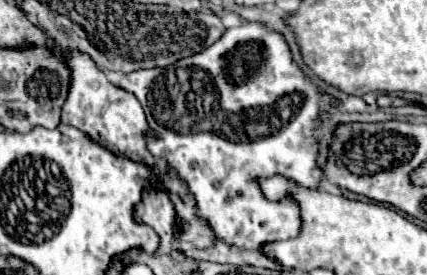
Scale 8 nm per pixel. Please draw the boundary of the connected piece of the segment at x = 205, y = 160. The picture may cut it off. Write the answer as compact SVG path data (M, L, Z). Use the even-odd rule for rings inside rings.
M249 21L243 23L239 27L231 27L227 29L219 41L215 41L211 47L203 49L201 53L195 53L191 57L185 57L181 61L175 61L169 67L163 69L153 69L153 73L129 73L124 75L120 82L115 83L119 89L125 89L129 93L133 93L137 99L141 99L141 107L145 109L145 117L157 117L157 135L151 135L151 131L147 133L147 149L149 153L153 153L153 157L163 157L169 167L177 173L177 177L181 181L187 183L189 193L195 199L195 209L197 209L197 217L209 225L209 229L213 231L217 241L225 241L227 245L233 245L241 251L263 251L263 245L267 245L269 241L285 241L285 239L293 239L297 237L299 229L301 229L301 207L297 205L297 201L293 197L285 197L281 201L269 201L265 197L265 193L261 193L261 185L259 185L259 177L273 177L273 175L281 175L289 181L293 181L297 187L305 187L305 189L319 189L319 179L313 177L313 171L319 169L317 167L317 157L319 157L319 141L315 137L319 125L321 125L321 113L329 111L325 107L321 107L321 101L335 107L337 101L335 97L331 97L329 93L323 93L319 89L317 83L313 83L305 71L295 63L293 53L289 49L289 43L285 41L285 37L277 31L271 31L265 23L259 21Z

